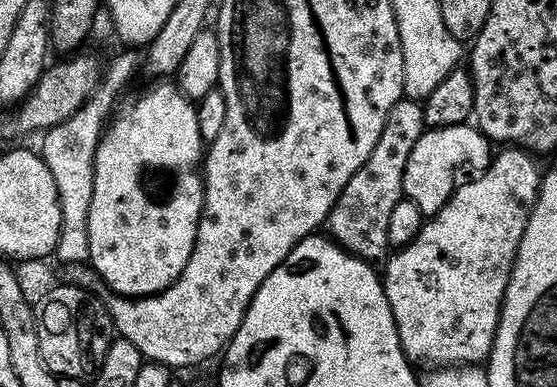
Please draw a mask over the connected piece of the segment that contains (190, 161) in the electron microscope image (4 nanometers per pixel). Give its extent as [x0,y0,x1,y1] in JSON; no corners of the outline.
[87,82,205,296]

